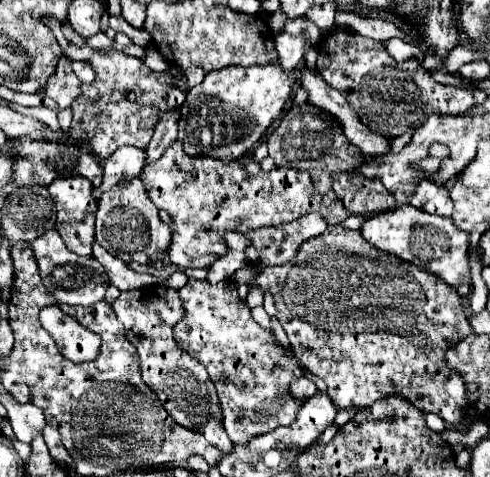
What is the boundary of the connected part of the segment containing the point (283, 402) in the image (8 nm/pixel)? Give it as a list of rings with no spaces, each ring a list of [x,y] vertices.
[[[190,279],[178,293],[186,315],[174,327],[174,339],[206,369],[222,369],[222,377],[214,385],[228,437],[236,445],[246,445],[260,433],[292,425],[302,401],[290,397],[286,389],[294,379],[302,377],[302,369],[284,351],[274,349],[274,335],[252,319],[250,307],[238,297],[236,285],[208,285],[206,281]]]

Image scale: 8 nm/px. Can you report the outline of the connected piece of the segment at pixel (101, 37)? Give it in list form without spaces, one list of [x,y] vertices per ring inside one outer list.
[[[100,31],[91,38],[88,38],[87,43],[92,48],[106,49],[111,47],[113,40],[108,38],[103,32]]]

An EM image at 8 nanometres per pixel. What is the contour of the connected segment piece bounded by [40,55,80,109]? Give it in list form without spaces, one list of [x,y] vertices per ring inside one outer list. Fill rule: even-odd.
[[[62,55],[56,73],[48,79],[48,85],[40,91],[40,95],[50,97],[58,105],[58,109],[66,109],[78,95],[78,87],[80,83],[72,71],[71,60]]]

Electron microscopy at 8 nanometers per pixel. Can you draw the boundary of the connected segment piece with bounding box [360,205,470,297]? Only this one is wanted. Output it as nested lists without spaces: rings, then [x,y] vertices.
[[[400,205],[378,213],[364,221],[360,229],[362,237],[380,251],[392,253],[416,267],[444,279],[450,287],[454,287],[460,297],[468,297],[470,293],[470,267],[468,267],[468,233],[454,227],[448,217],[430,215],[414,205]]]

